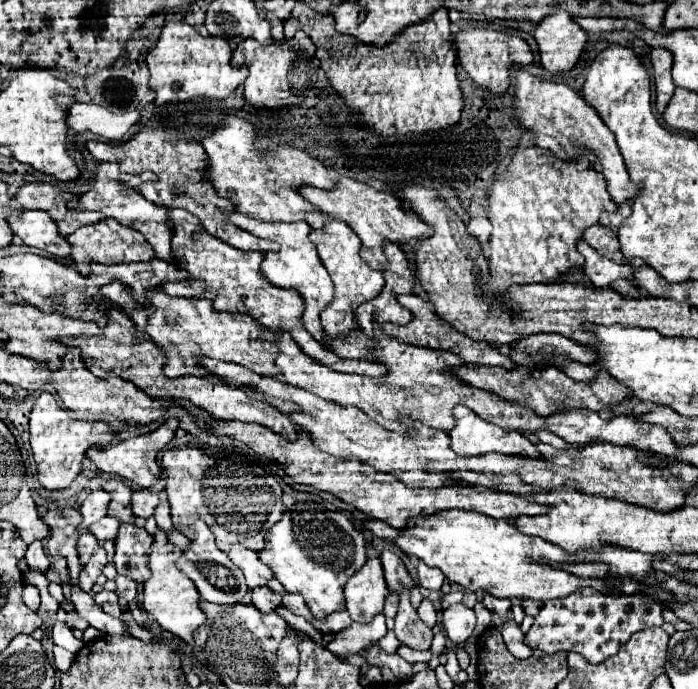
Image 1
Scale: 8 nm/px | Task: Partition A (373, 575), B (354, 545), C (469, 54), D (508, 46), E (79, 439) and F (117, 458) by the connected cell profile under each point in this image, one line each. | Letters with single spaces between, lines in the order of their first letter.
A
B
C D
E
F

